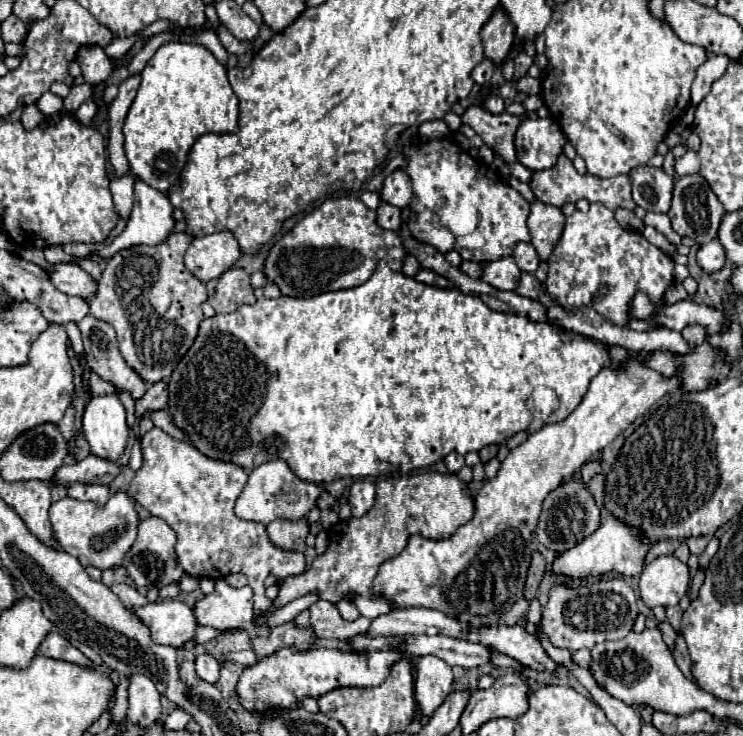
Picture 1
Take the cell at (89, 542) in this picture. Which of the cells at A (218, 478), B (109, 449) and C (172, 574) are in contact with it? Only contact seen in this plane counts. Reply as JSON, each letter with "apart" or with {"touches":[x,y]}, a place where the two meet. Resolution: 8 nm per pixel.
{"A":{"touches":[131,496]},"B":"apart","C":{"touches":[132,544]}}

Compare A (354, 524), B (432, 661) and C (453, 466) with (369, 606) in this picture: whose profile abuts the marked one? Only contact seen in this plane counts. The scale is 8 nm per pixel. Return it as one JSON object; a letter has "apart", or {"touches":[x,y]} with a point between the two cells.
{"A":{"touches":[363,597]},"B":"apart","C":"apart"}

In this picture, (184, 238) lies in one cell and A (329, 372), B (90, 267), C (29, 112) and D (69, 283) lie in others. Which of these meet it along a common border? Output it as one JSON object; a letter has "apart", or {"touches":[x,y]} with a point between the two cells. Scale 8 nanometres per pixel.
{"A":{"touches":[188,350]},"B":{"touches":[101,272]},"C":"apart","D":{"touches":[96,292]}}

